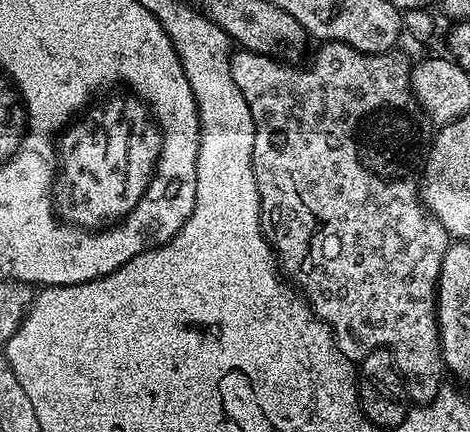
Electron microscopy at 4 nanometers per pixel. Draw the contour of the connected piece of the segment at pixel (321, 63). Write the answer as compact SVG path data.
M339 41L323 43L320 48L322 49L311 58L307 68L298 68L302 66L245 50L235 51L230 57L230 73L240 94L244 94L254 119L252 166L258 192L262 195L262 231L274 250L281 275L301 293L314 313L334 331L334 341L342 353L350 360L361 362L365 356L372 354L372 350L388 349L394 356L394 365L402 375L407 397L418 406L430 404L444 387L444 365L438 329L438 279L445 252L452 243L450 233L444 230L439 220L435 220L426 211L420 195L420 181L424 176L424 165L432 143L432 121L414 96L414 88L410 85L412 60L400 52L401 50L362 53Z

